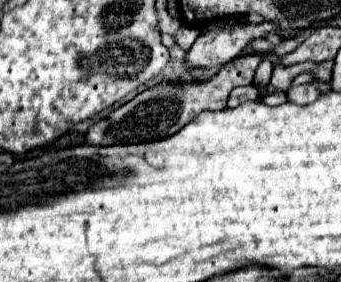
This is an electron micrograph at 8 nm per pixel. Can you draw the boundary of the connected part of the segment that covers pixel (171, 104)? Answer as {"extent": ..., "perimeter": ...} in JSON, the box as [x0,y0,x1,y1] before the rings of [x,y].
{"extent":[85,53,261,147],"perimeter":[[[255,53],[241,55],[235,61],[229,61],[219,69],[219,73],[203,83],[163,83],[155,85],[153,89],[145,89],[119,109],[115,109],[109,119],[97,121],[87,133],[85,143],[107,147],[107,145],[127,145],[127,143],[145,143],[169,137],[171,133],[177,133],[187,121],[197,117],[201,111],[221,111],[227,107],[229,93],[239,85],[251,85],[257,65],[261,63],[261,57]]]}

